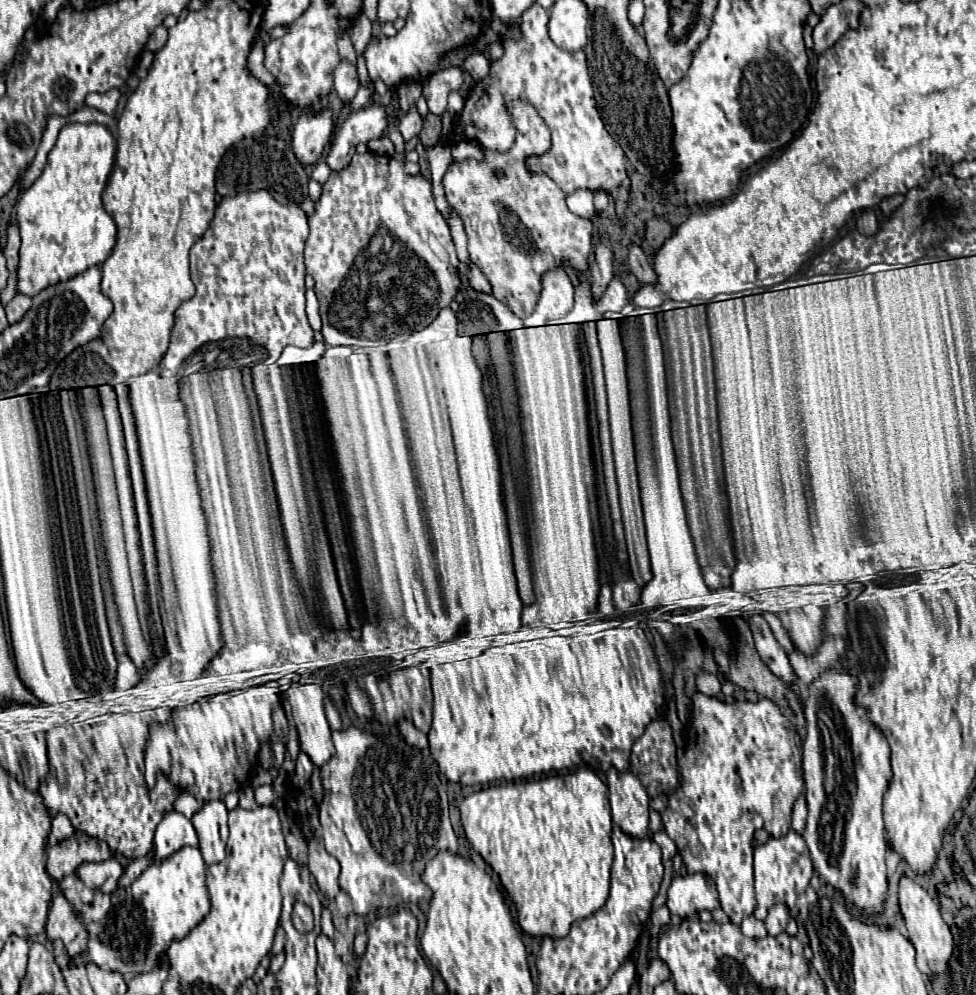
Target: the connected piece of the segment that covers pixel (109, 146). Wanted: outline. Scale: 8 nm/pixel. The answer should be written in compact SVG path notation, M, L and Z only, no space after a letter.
M67 123L59 131L39 179L21 195L17 223L21 229L21 261L17 291L29 297L41 289L67 281L91 265L101 265L115 247L117 227L103 209L101 193L111 177L117 139L99 123Z

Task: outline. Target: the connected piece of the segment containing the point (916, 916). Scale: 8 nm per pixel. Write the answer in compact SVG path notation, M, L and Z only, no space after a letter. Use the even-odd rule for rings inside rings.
M901 877L899 883L899 905L901 905L901 915L905 921L905 927L909 931L909 939L917 951L917 967L925 975L943 975L949 967L949 959L953 955L953 935L947 927L947 923L941 917L939 903L913 879Z

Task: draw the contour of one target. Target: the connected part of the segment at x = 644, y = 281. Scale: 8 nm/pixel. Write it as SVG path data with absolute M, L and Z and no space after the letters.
M637 245L629 247L629 265L631 265L631 271L637 277L639 285L655 285L657 283L657 275L653 271L651 263L647 261L645 253L641 251L641 247L637 247Z

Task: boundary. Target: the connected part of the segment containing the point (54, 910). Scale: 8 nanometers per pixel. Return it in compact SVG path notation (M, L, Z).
M57 895L51 903L45 933L49 945L53 941L63 941L69 957L75 957L81 949L85 949L85 929L81 929L81 921L77 921L77 915L69 909L69 903L61 895Z

